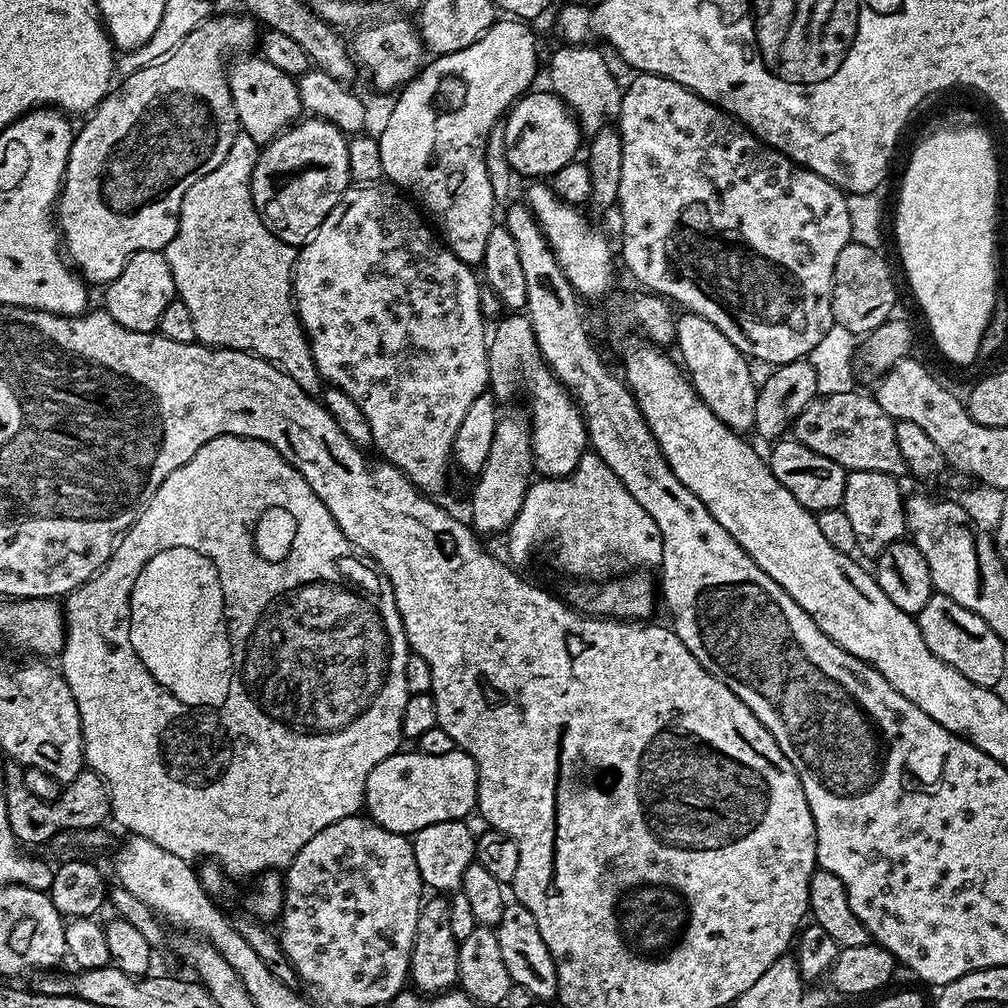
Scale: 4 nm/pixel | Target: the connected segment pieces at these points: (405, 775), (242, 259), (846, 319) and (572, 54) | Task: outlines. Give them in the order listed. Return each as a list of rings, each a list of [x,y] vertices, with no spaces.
[[[401,750],[390,758],[382,758],[374,770],[366,778],[364,791],[364,808],[367,815],[378,826],[391,832],[414,834],[422,830],[422,826],[434,826],[434,822],[450,822],[464,820],[471,812],[477,811],[478,770],[474,758],[462,751],[450,754],[422,754],[415,750]]]
[[[245,230],[242,234],[233,236],[226,240],[215,240],[209,242],[207,238],[194,242],[193,244],[179,244],[175,239],[171,240],[162,249],[166,262],[172,271],[176,296],[186,302],[186,310],[190,310],[190,318],[194,326],[194,334],[197,341],[214,348],[235,348],[238,352],[250,352],[253,356],[260,356],[263,360],[275,362],[280,371],[285,372],[290,378],[294,378],[299,384],[311,385],[311,380],[317,379],[316,364],[312,360],[312,349],[308,347],[308,338],[304,334],[304,329],[300,326],[300,318],[296,315],[294,307],[294,297],[292,294],[292,273],[296,267],[297,249],[293,245],[282,242],[277,236],[269,235],[268,240],[256,240],[257,233],[252,230]]]
[[[853,244],[842,246],[838,262],[834,262],[832,279],[832,318],[857,338],[864,338],[886,323],[896,304],[896,280],[892,268],[884,261],[883,251]]]
[[[560,46],[548,64],[548,80],[551,91],[559,100],[568,105],[576,117],[581,133],[595,134],[605,127],[611,118],[619,117],[621,85],[616,85],[616,76],[608,65],[608,60],[596,46]]]

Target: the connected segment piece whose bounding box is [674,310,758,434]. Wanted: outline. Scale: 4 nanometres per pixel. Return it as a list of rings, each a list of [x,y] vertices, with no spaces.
[[[687,310],[681,311],[676,316],[674,348],[680,351],[679,363],[691,382],[692,389],[698,394],[698,398],[702,398],[702,402],[706,402],[706,406],[710,406],[710,410],[714,410],[717,418],[726,426],[730,426],[730,430],[741,434],[751,433],[754,429],[754,406],[758,399],[758,380],[756,384],[755,378],[752,377],[751,366],[753,365],[749,357],[740,352],[738,346],[734,346],[734,342],[730,342],[730,338],[722,334],[722,330],[718,330],[714,322],[706,322],[706,318]]]

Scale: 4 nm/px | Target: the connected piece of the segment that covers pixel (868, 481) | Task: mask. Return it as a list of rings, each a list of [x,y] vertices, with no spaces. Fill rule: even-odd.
[[[858,470],[846,475],[844,487],[843,510],[846,518],[850,518],[850,526],[854,526],[854,542],[859,555],[875,558],[886,550],[895,540],[905,535],[904,523],[905,493],[900,493],[901,481],[890,474],[882,474],[878,470]]]

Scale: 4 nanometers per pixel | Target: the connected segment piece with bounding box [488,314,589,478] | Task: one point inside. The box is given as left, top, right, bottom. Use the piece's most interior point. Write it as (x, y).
(559, 437)

